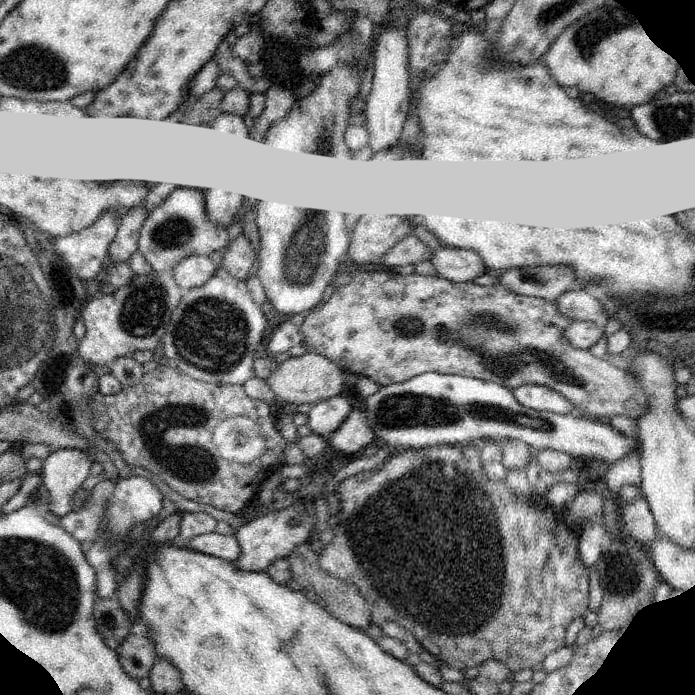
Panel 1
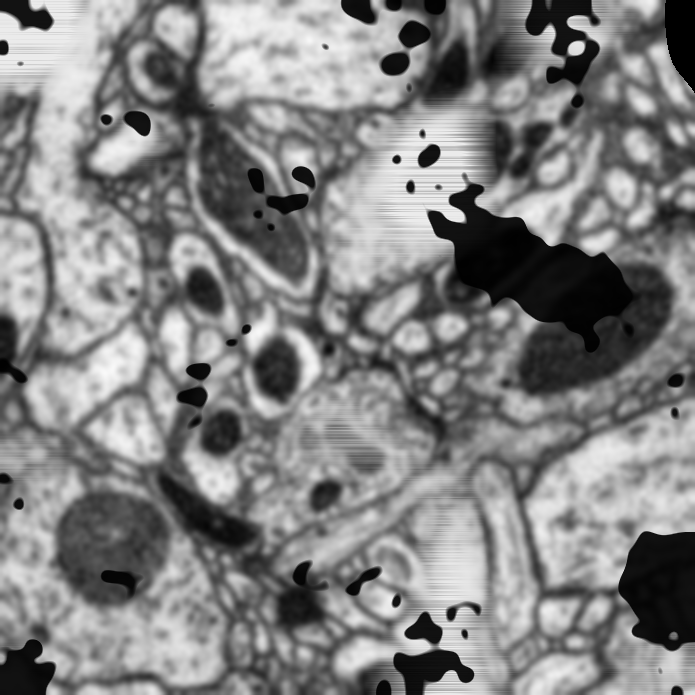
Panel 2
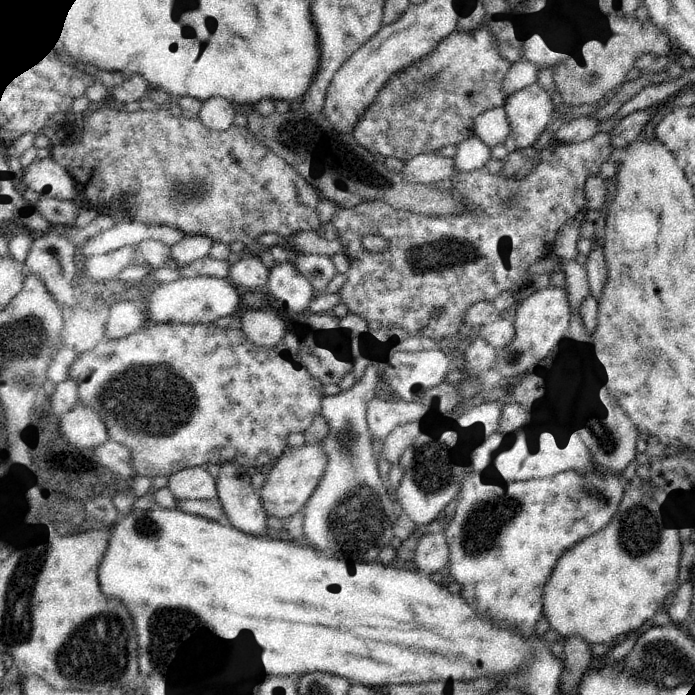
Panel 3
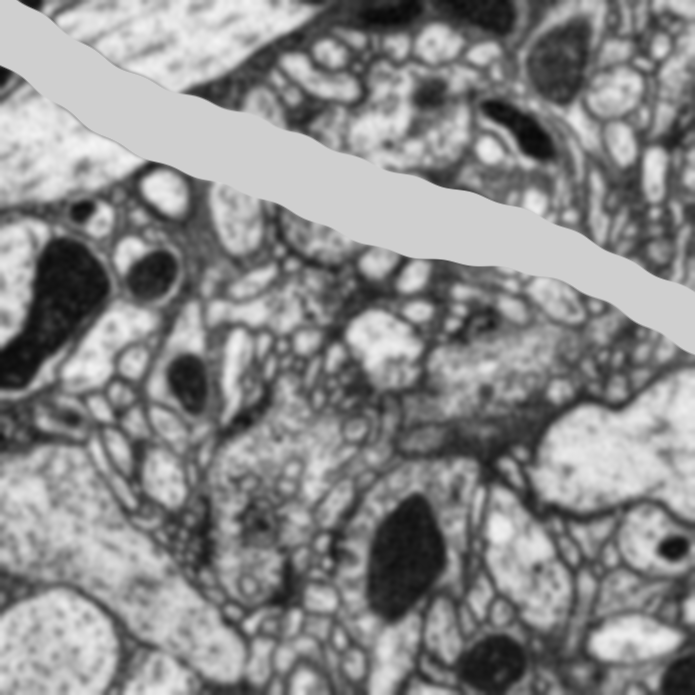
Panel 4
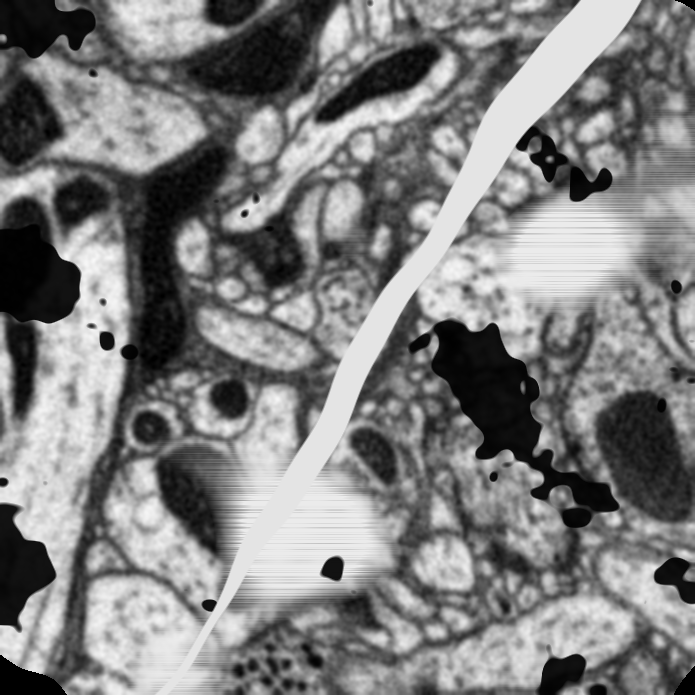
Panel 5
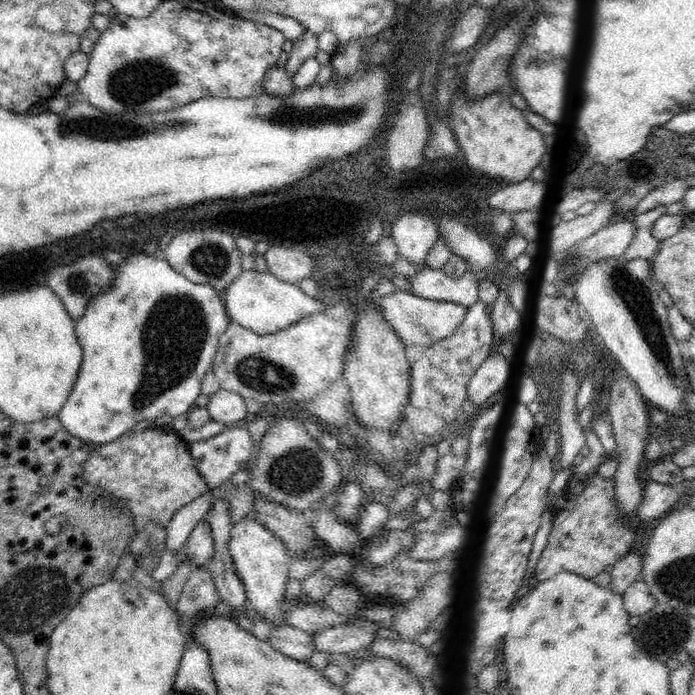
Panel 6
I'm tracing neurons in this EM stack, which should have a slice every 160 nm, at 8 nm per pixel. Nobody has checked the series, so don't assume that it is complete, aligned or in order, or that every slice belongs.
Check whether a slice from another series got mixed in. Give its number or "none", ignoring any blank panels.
none

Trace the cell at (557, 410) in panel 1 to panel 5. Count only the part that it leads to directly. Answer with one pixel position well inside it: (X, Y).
(364, 147)

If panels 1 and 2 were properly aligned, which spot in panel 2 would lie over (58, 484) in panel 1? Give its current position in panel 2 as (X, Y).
(315, 594)

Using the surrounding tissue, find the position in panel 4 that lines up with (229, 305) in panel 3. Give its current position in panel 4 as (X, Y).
(398, 278)

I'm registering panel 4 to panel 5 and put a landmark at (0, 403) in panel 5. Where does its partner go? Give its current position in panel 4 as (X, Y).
(20, 85)

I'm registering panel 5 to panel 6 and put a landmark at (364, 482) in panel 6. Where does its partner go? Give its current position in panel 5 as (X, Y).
(415, 417)

